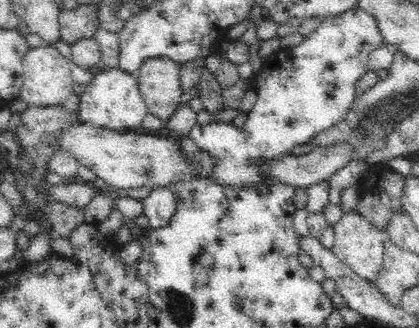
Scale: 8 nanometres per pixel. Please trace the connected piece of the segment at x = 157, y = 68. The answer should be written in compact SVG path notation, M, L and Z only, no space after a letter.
M169 57L147 59L136 75L140 95L148 113L167 122L179 106L182 88L179 80L180 64Z

